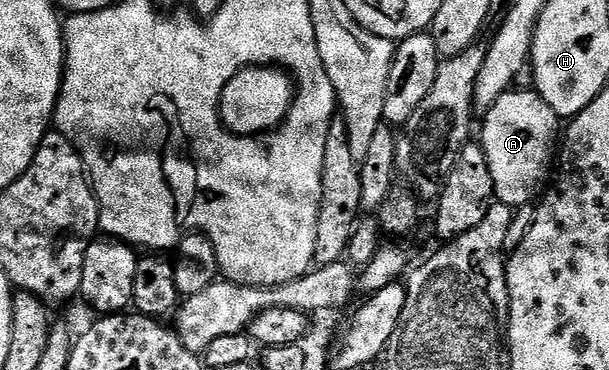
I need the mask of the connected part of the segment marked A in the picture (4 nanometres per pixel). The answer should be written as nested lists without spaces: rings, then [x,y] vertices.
[[[513,89],[498,97],[498,101],[494,101],[494,105],[483,119],[482,146],[486,153],[486,161],[490,165],[490,177],[494,181],[496,199],[513,209],[531,204],[541,194],[540,186],[549,182],[554,171],[554,160],[558,155],[558,136],[562,131],[560,116],[554,113],[554,109],[550,109],[550,105],[546,105],[544,98],[534,89]]]

